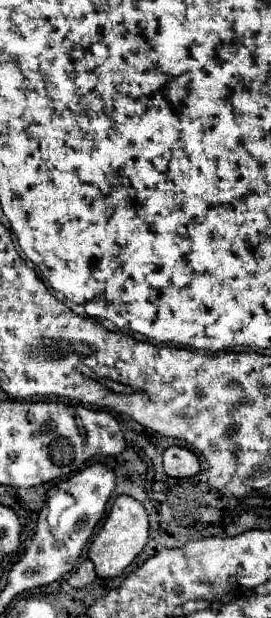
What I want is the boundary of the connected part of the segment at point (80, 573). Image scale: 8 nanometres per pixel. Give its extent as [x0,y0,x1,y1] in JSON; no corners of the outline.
[69,559,95,589]

